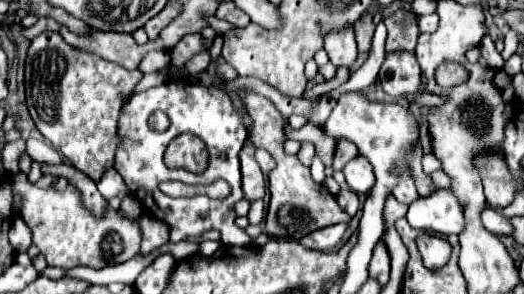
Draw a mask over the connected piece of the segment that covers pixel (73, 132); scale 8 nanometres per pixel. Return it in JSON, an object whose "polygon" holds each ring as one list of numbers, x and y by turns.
{"polygon":[[43,32,31,40,25,60,25,92,27,108,37,126,37,130,59,150,77,170,93,180,101,180,107,168,115,166,115,152,121,146,119,138,119,112,125,100,135,92,137,82,143,78,141,70,125,70,123,66,113,66,115,62,105,62,89,52,81,52,63,42,57,32]]}

